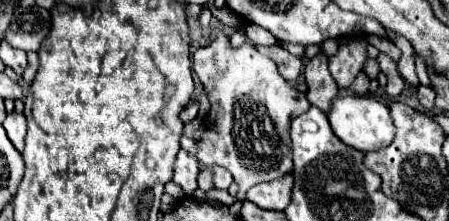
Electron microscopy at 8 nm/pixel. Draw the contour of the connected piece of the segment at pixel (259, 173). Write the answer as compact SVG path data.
M222 30L214 32L214 38L208 46L194 52L192 64L194 64L194 72L198 74L204 90L208 92L208 98L212 104L208 120L204 120L204 134L198 140L198 146L200 146L198 160L204 164L216 164L216 166L226 168L240 186L240 190L238 190L240 200L244 200L244 194L252 186L292 172L290 122L292 122L292 118L304 114L310 108L306 94L296 90L290 82L286 82L282 78L282 74L278 72L276 62L270 60L268 56L262 56L254 48L254 44L244 42L240 48L234 48L230 44L230 38Z

